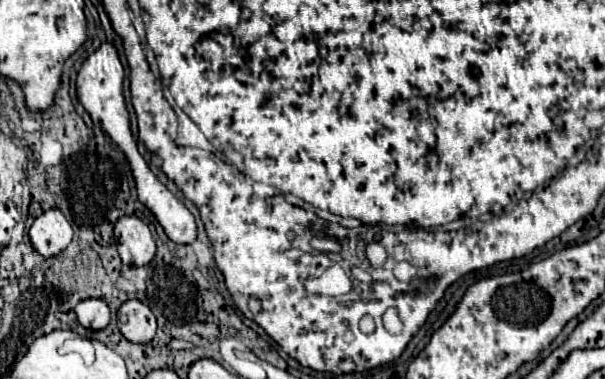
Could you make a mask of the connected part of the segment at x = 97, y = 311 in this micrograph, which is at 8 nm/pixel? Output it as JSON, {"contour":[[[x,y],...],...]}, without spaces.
{"contour":[[[84,299],[74,311],[86,329],[104,329],[110,321],[110,307],[102,299]]]}

